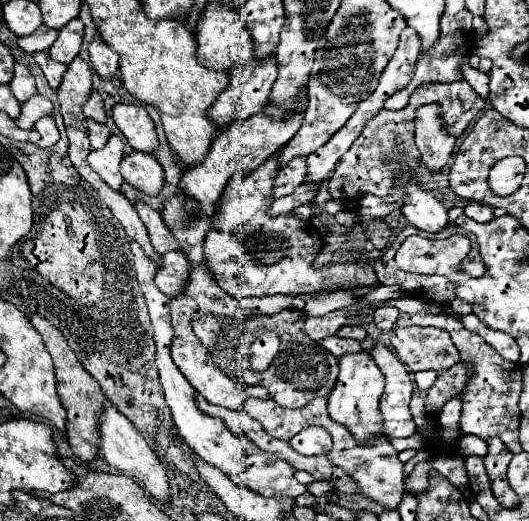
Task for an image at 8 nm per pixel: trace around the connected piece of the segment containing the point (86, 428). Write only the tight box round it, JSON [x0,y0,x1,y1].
[28,313,106,461]

